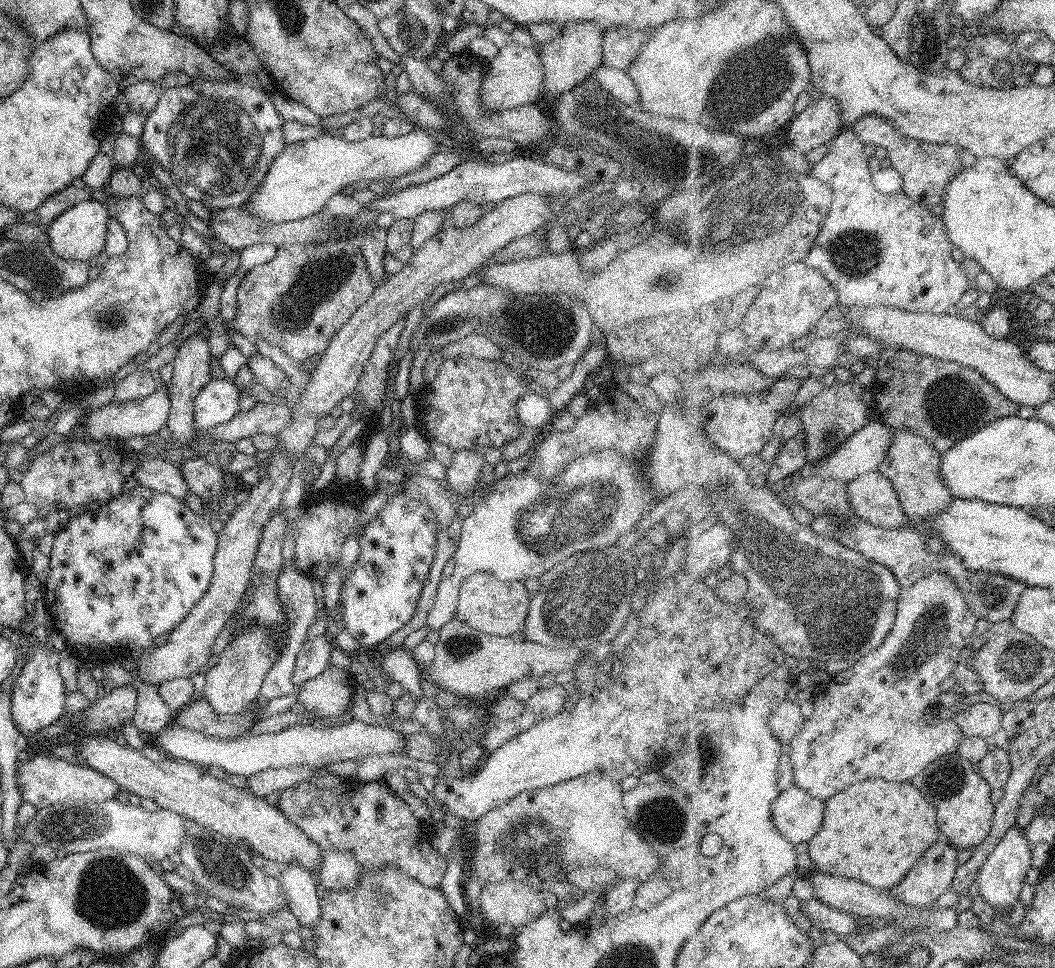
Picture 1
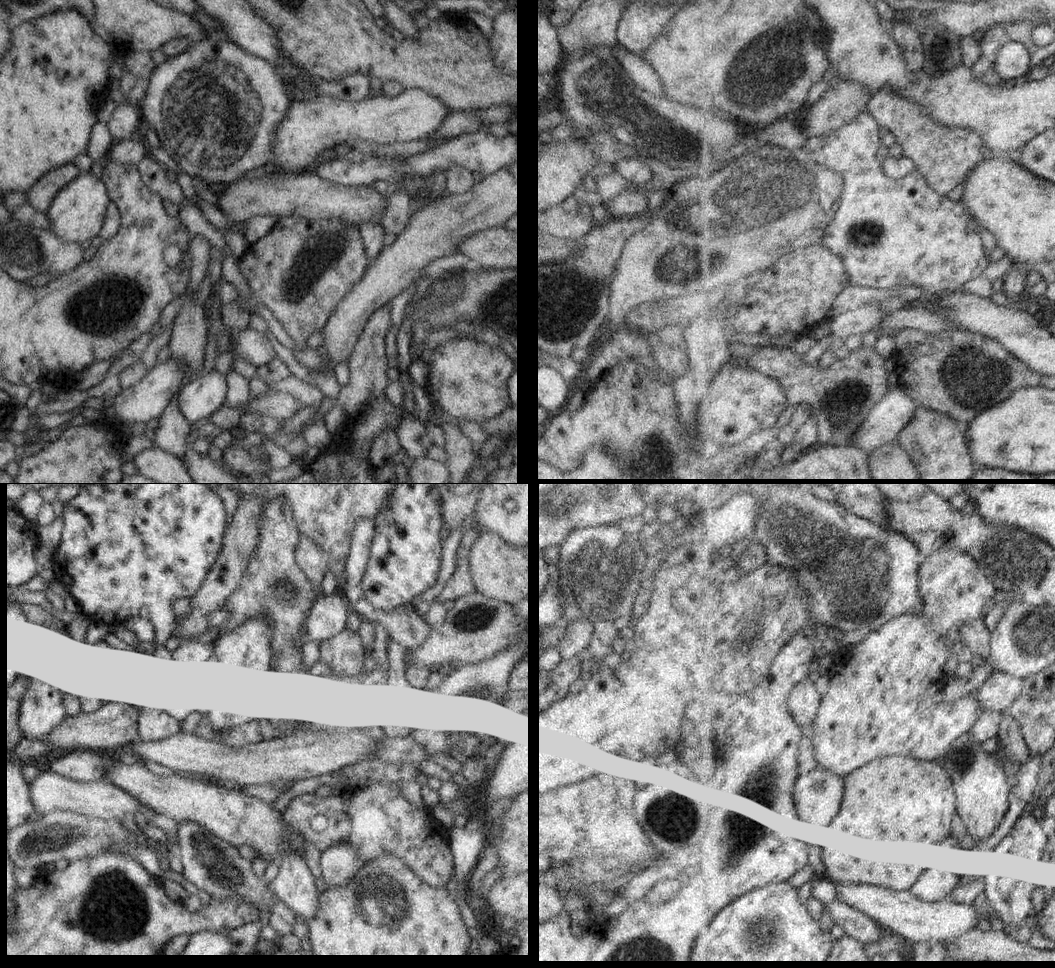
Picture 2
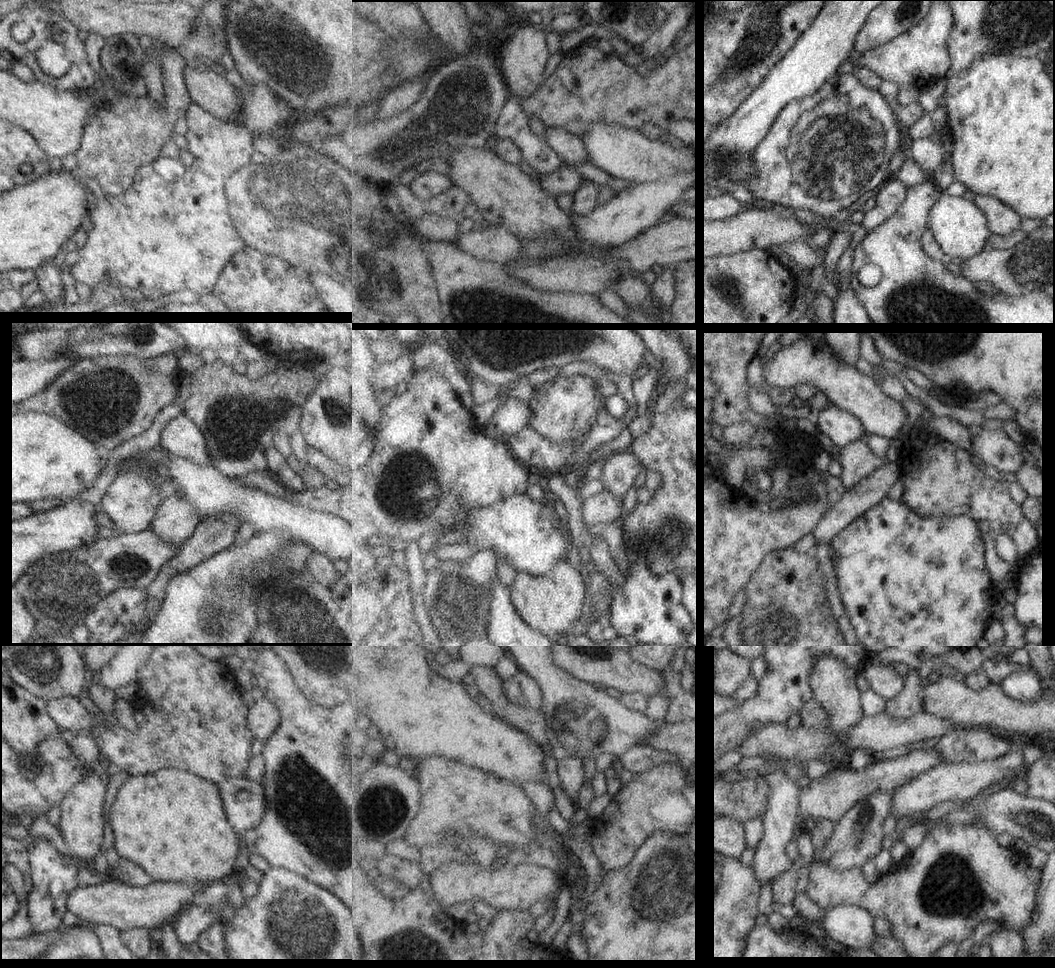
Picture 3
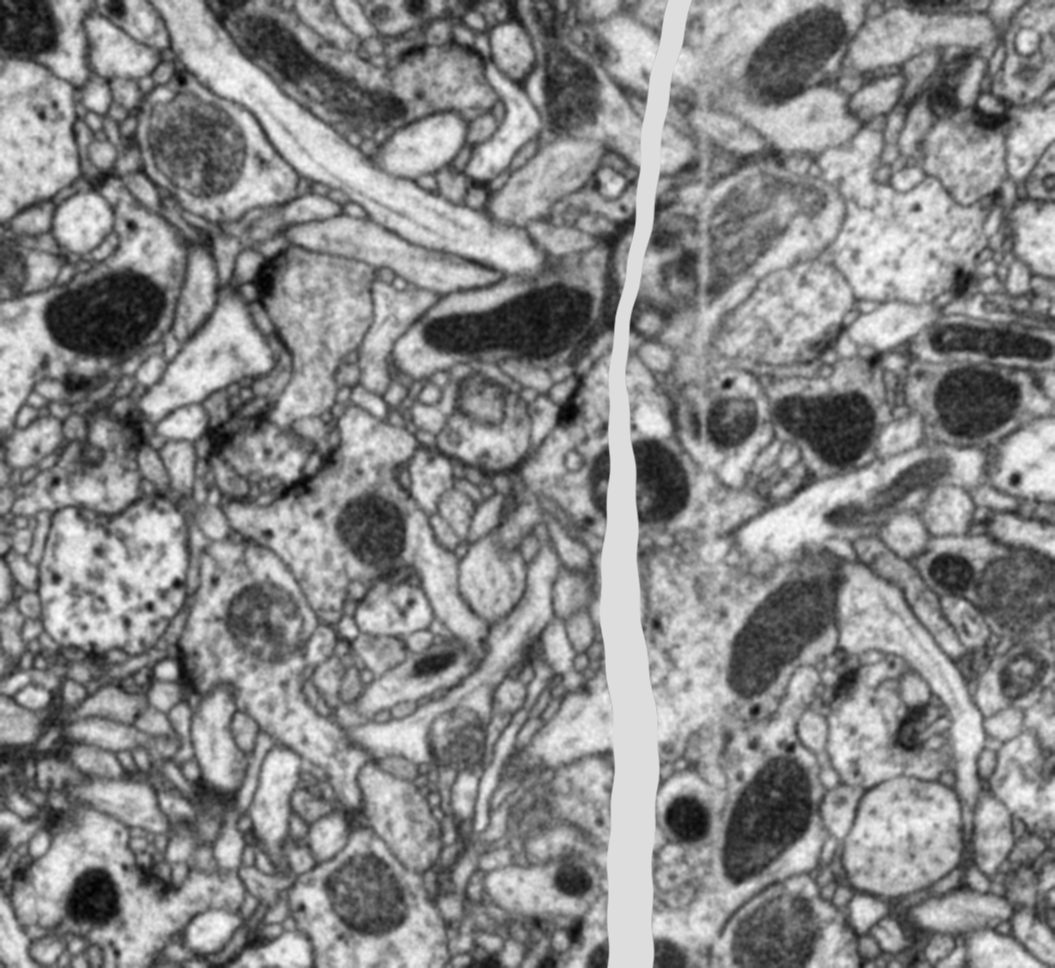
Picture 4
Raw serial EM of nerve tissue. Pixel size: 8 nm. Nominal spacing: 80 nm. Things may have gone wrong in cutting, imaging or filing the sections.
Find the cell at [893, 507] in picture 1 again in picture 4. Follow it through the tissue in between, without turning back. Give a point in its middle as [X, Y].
[907, 536]

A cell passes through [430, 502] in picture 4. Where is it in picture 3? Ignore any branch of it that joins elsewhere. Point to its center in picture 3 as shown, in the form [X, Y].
[619, 474]

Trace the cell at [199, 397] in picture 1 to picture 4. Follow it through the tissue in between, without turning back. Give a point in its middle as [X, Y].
[188, 423]

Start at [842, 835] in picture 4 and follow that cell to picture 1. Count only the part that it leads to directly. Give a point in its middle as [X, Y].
[799, 815]

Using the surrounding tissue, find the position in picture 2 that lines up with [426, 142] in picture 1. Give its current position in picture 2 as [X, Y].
[423, 107]

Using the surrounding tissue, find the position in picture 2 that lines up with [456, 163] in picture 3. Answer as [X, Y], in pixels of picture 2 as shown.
[602, 143]

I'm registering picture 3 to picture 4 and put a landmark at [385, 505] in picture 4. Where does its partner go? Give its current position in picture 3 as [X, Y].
[659, 512]

